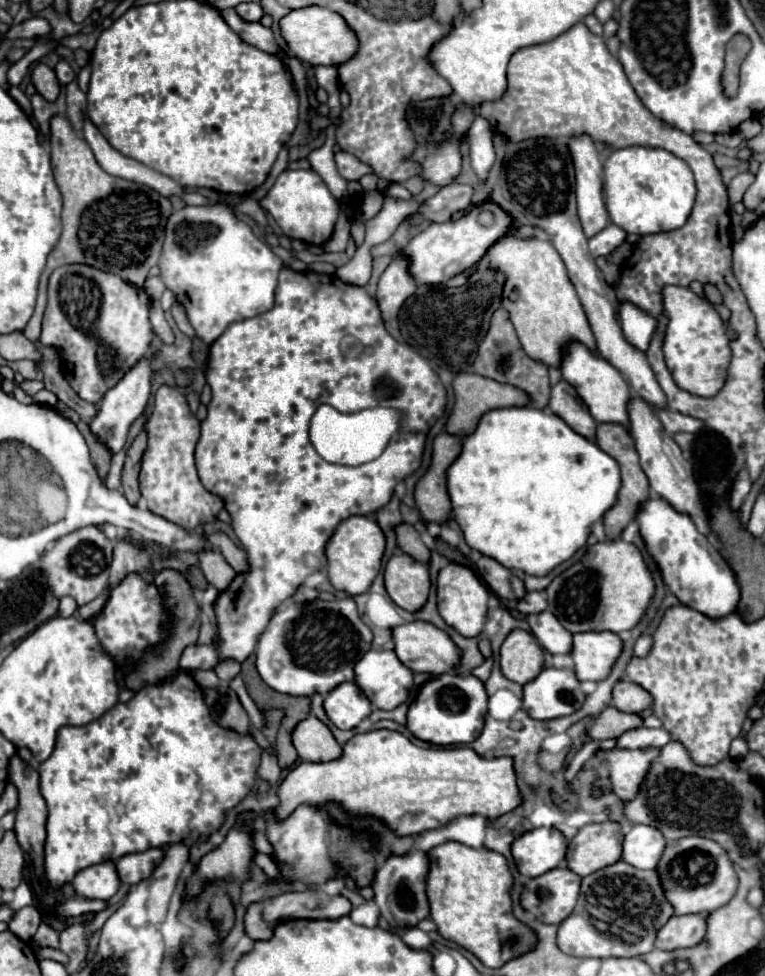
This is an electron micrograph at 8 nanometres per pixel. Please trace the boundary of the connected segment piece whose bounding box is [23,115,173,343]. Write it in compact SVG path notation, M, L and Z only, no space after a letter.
M61 115L51 117L51 167L63 195L63 233L47 257L47 267L39 283L37 307L23 329L23 335L33 343L39 343L41 319L47 303L47 279L53 269L69 263L87 263L117 273L131 285L143 287L149 269L157 265L161 257L165 225L173 213L171 201L151 187L107 175L99 163L95 163L87 141L79 137L69 119Z

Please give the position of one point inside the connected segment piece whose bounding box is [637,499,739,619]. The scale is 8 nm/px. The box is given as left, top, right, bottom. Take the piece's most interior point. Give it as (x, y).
(691, 567)

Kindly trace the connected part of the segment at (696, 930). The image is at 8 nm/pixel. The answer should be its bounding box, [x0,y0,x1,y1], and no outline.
[655,915,707,951]

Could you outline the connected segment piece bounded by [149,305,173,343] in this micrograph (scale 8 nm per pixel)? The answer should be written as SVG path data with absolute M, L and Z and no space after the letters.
M151 305L149 319L151 319L151 325L153 325L155 333L163 339L163 343L173 343L173 333L171 333L167 321L165 321L165 315L163 315L161 305Z

